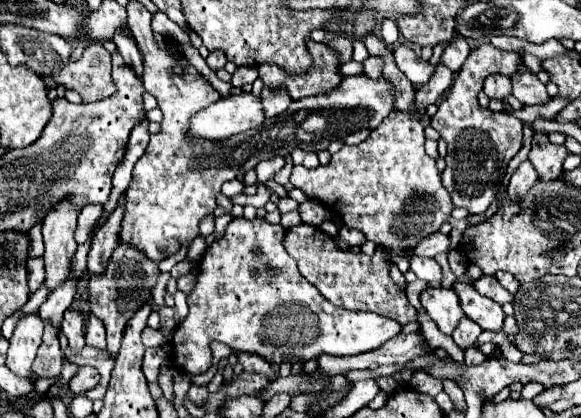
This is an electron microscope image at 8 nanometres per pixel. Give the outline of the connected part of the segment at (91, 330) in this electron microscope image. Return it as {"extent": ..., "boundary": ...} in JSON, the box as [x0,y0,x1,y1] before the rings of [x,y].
{"extent":[85,315,105,347],"boundary":[[[95,315],[87,317],[85,341],[87,341],[87,345],[93,345],[93,347],[105,347],[105,327],[101,325],[101,321]]]}

